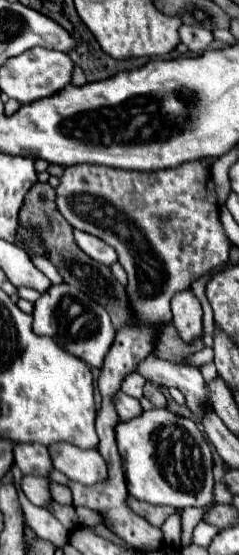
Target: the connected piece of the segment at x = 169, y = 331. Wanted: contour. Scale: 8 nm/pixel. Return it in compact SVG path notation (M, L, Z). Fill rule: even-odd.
M166 325L166 327L160 329L154 355L162 357L162 359L176 361L176 363L182 363L184 357L188 357L190 353L194 353L198 349L202 349L200 339L196 343L192 343L192 345L186 345L186 343L182 343L182 339L178 339L178 333L174 331L174 325Z

